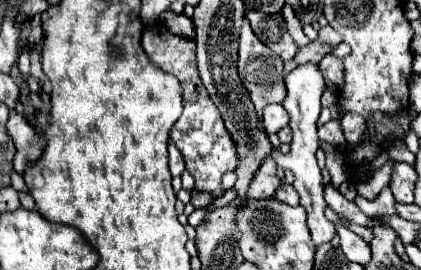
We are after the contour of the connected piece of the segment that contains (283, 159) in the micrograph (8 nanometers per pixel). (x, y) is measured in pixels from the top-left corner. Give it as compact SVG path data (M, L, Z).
M306 63L306 65L298 65L296 69L292 69L286 77L286 89L288 89L288 97L282 103L284 109L290 113L290 129L292 129L292 149L290 153L282 154L276 148L272 149L270 157L274 159L277 166L282 169L290 169L294 173L294 183L292 187L298 191L300 195L300 205L306 209L308 213L308 227L312 233L312 241L316 245L328 243L332 241L332 237L336 235L334 225L324 217L324 209L328 207L324 201L324 183L322 183L322 175L320 175L320 167L316 163L316 149L318 149L318 133L316 133L316 121L320 115L320 97L326 89L324 77L318 69L318 65L314 63Z

